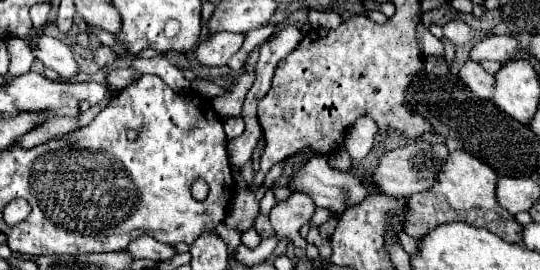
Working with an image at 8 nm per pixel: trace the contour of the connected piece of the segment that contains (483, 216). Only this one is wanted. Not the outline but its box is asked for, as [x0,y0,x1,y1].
[402,150,520,244]

